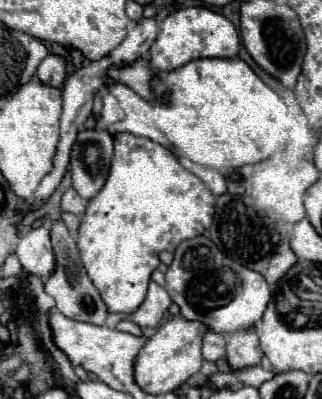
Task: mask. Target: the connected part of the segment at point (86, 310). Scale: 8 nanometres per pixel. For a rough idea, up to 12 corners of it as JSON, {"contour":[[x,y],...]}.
{"contour":[[62,221],[50,235],[56,269],[44,283],[56,309],[104,325],[108,307]]}

